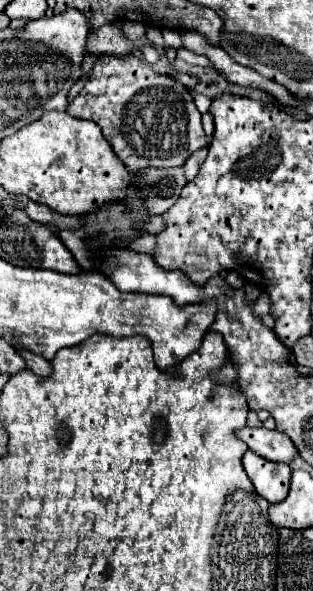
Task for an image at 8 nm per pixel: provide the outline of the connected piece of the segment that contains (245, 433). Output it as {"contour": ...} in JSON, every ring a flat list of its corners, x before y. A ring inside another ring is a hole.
{"contour":[[263,426,239,428,239,430,235,430,235,436,239,440,243,440,249,446,249,450,257,452,259,456,263,456,271,462,289,464,297,452,293,442,289,440,289,436,285,436,283,432,277,432,277,430,267,430]]}

